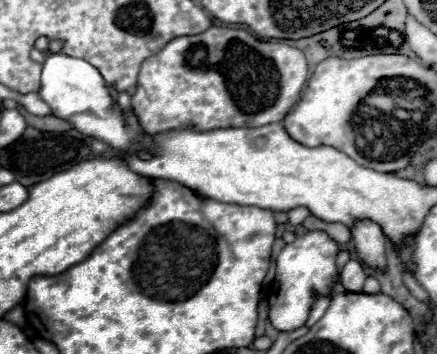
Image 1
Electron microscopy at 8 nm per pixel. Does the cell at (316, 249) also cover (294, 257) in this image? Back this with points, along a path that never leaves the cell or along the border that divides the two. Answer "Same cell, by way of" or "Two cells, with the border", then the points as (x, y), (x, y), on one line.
Same cell, by way of (305, 258)

